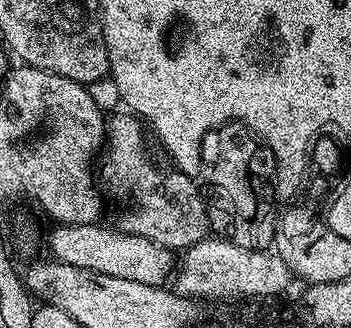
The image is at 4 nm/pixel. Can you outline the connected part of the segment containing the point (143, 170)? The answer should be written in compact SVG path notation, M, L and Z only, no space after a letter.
M122 113L126 114L118 114L107 121L104 153L100 158L100 178L106 181L111 196L130 198L130 203L118 214L117 229L123 234L146 237L173 252L185 252L207 237L209 231L206 229L210 222L198 191L199 183L179 170L157 166L146 147L147 131L143 123L133 113Z

